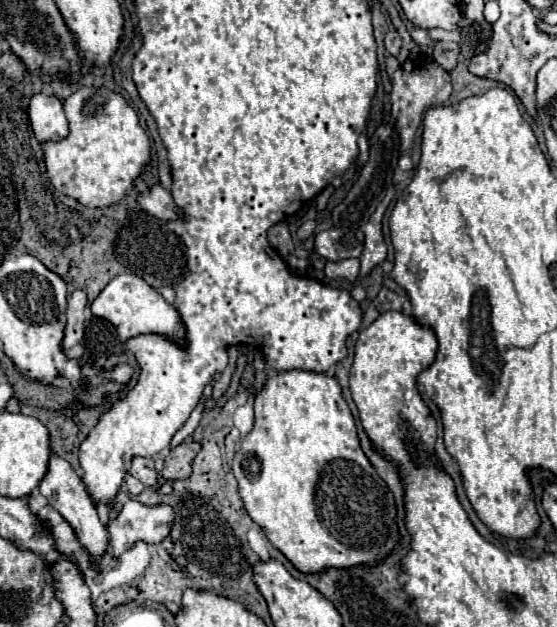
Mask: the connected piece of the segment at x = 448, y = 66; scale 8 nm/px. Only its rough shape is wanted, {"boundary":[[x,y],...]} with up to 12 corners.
{"boundary":[[436,42],[432,56],[450,72],[458,64],[456,42]]}

